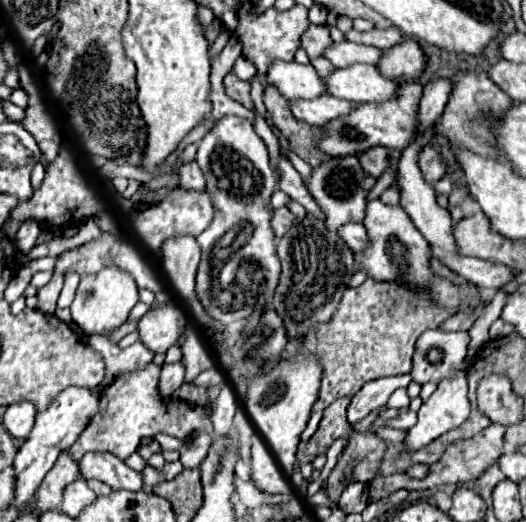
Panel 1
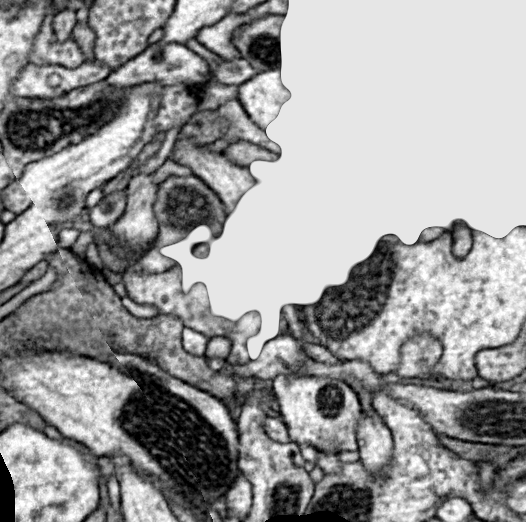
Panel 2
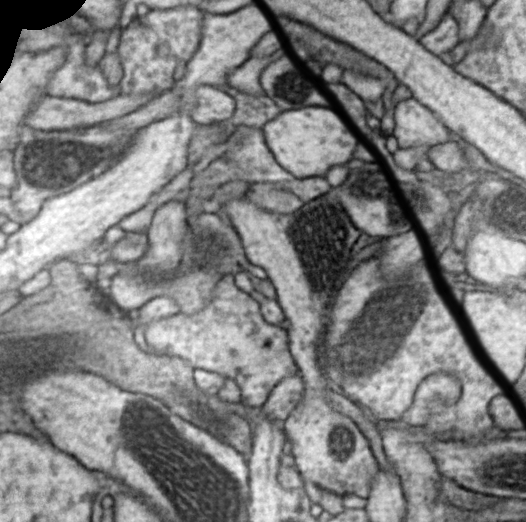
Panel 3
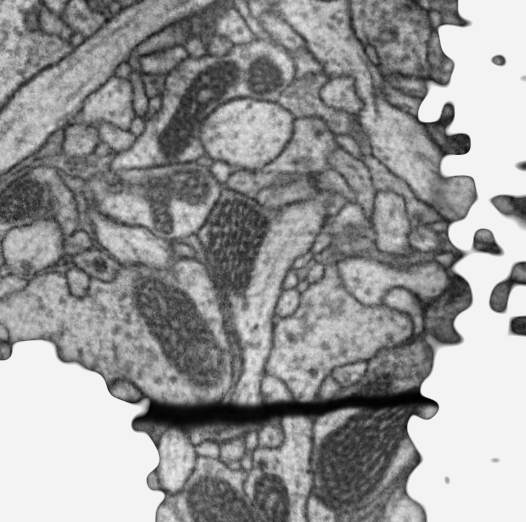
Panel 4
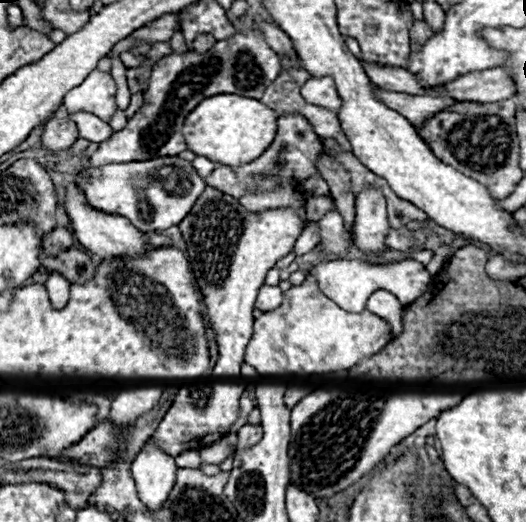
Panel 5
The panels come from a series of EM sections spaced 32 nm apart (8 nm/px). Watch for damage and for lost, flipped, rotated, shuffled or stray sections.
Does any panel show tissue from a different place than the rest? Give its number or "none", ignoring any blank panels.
1

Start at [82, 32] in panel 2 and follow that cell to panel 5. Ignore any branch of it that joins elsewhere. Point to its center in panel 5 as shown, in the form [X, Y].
[419, 33]

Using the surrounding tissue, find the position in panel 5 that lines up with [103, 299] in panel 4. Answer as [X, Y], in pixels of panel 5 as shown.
[84, 310]

